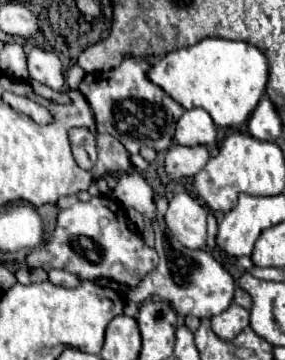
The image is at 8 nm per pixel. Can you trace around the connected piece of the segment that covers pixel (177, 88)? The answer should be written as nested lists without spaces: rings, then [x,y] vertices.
[[[209,37],[197,45],[175,49],[155,61],[147,77],[159,85],[183,109],[205,109],[217,127],[235,127],[253,113],[267,85],[265,55],[243,41],[227,41]]]

